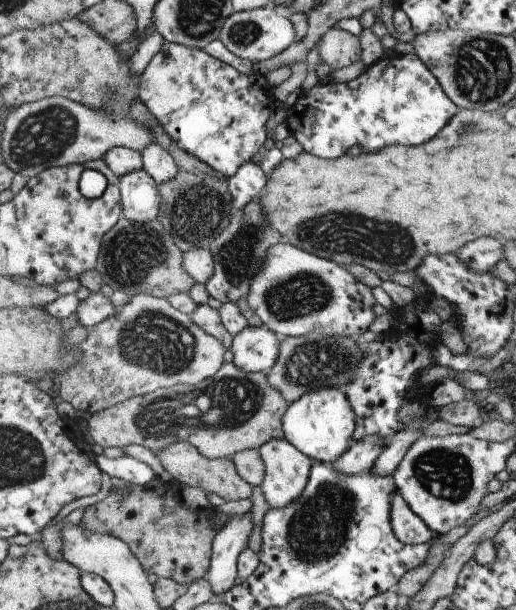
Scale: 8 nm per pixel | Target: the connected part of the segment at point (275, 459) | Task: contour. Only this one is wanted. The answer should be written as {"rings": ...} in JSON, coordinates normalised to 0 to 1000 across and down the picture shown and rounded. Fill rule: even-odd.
{"rings":[[[552,718],[527,720],[517,728],[502,734],[512,761],[517,767],[512,792],[506,802],[514,820],[521,828],[521,834],[547,834],[558,831],[562,825],[570,825],[589,802],[597,798],[603,770],[609,762],[609,754],[597,746],[583,743],[570,730],[564,730]]]}

